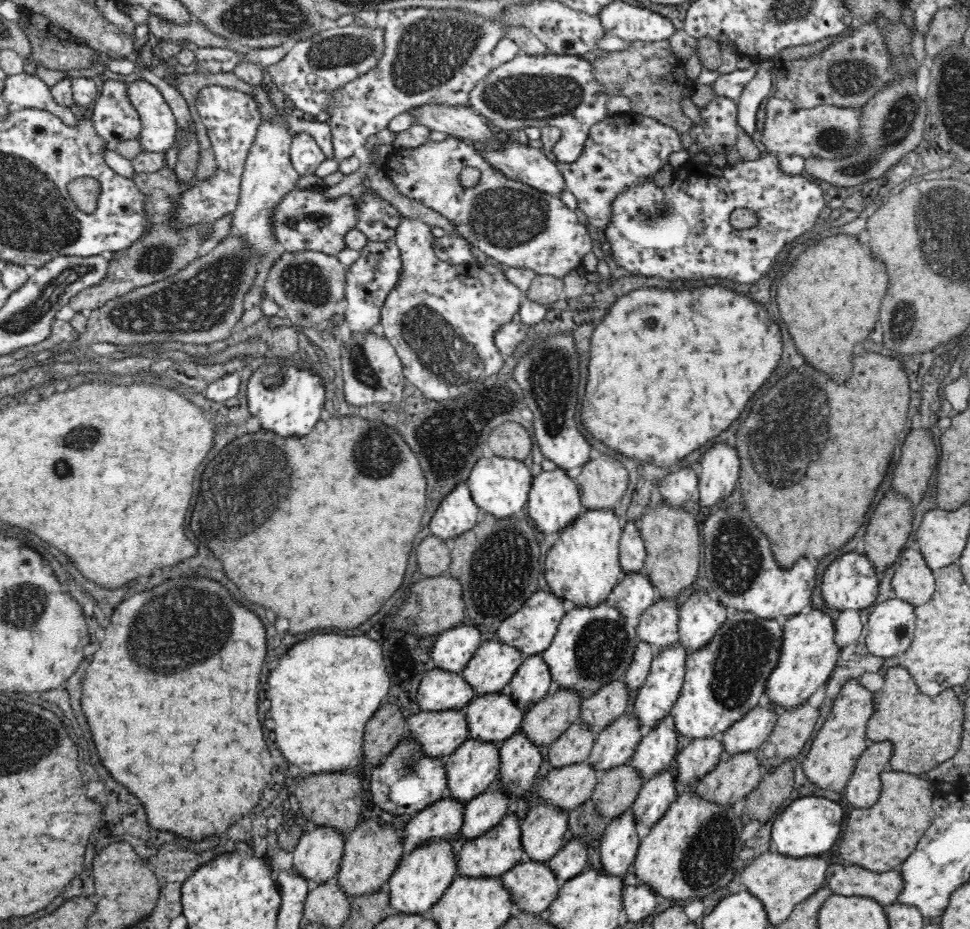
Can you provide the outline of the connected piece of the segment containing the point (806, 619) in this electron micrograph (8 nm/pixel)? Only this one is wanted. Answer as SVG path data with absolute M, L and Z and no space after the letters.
M818 609L792 614L783 626L778 666L770 673L766 683L766 696L776 710L792 710L804 704L820 684L824 684L835 670L841 648L835 641L832 618Z

